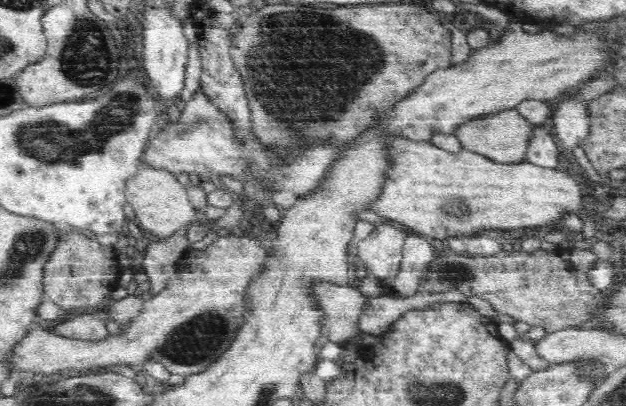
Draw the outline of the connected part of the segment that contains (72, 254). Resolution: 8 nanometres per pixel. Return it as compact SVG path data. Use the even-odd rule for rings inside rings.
M55 228L55 247L49 253L43 271L43 297L55 302L65 312L103 307L107 295L117 286L121 271L113 247L89 239L81 229Z

